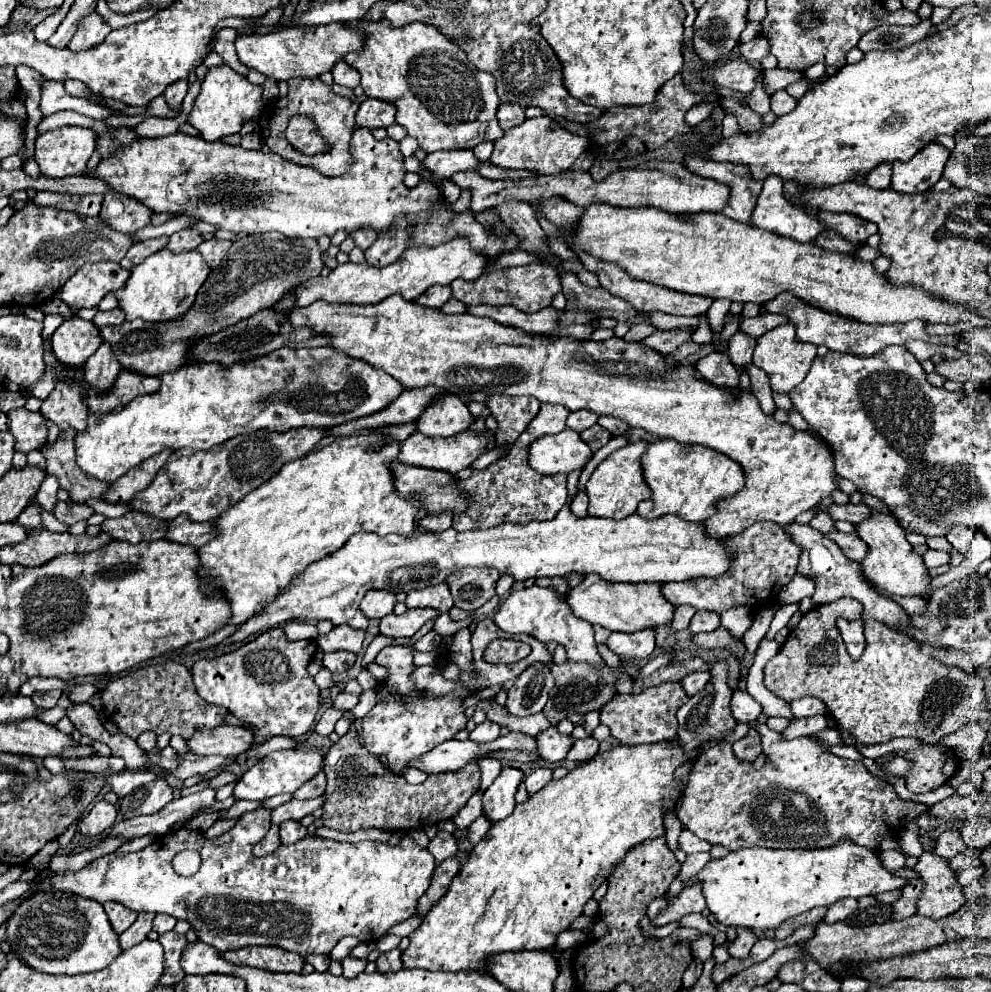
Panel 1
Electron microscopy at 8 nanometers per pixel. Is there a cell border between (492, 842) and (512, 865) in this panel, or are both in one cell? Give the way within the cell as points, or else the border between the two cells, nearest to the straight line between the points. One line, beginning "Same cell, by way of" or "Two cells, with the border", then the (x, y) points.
Same cell, by way of (503, 850)

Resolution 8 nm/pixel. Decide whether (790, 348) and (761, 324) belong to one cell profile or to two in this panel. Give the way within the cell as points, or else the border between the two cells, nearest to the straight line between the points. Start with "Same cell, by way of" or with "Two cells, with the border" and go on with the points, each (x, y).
Two cells, with the border (756, 340), (759, 337), (762, 337), (765, 333), (768, 333), (769, 331), (775, 329), (775, 327), (779, 327), (779, 325), (784, 325), (788, 322)

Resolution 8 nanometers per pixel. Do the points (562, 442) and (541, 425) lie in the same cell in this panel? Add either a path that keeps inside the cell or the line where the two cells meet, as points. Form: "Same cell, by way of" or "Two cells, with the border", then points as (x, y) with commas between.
Two cells, with the border (566, 428), (560, 433), (543, 435), (535, 439), (531, 446), (528, 446), (528, 450)

